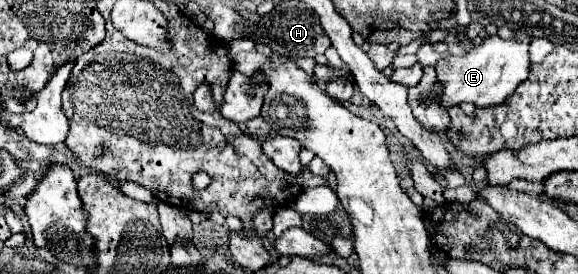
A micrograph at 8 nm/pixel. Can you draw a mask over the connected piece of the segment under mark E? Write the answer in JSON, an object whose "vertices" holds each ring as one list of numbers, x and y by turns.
{"vertices":[[518,32,512,40,486,36,480,46,464,56,442,56,436,64,438,84,442,88,438,94,438,106,444,110,460,106,462,102,472,102,476,108,500,106,530,74,528,44,530,36,524,32]]}

